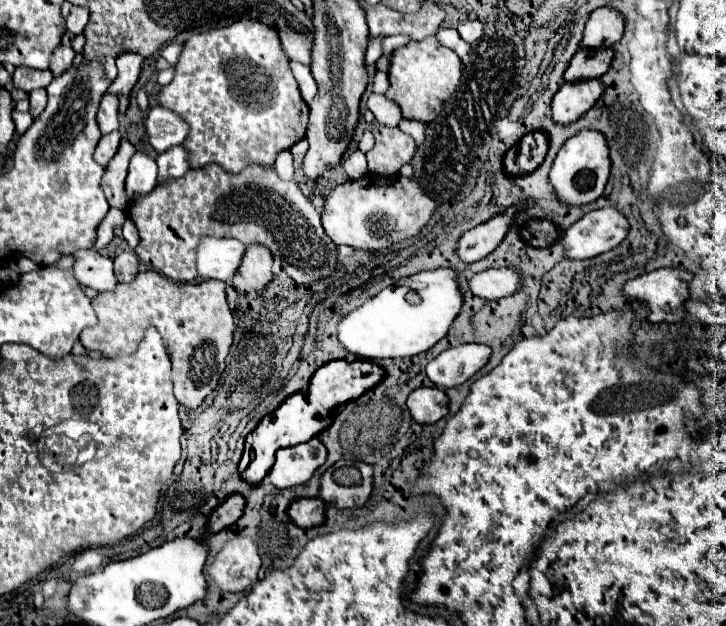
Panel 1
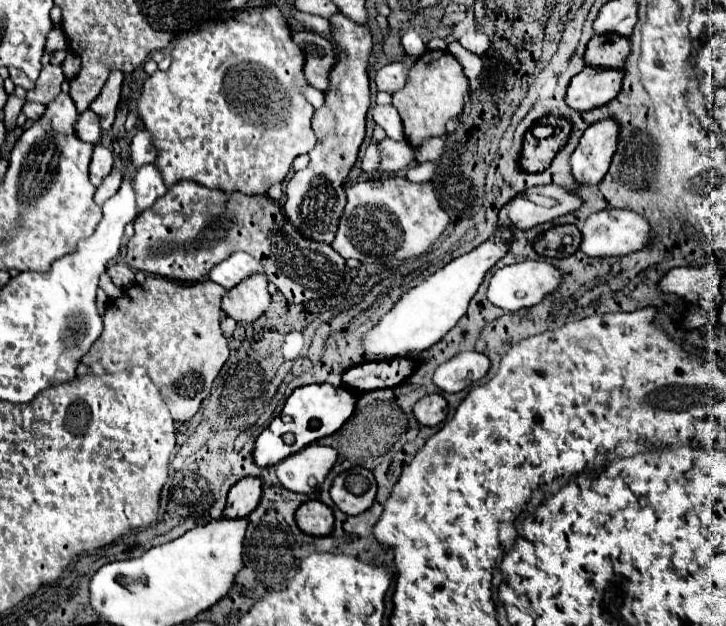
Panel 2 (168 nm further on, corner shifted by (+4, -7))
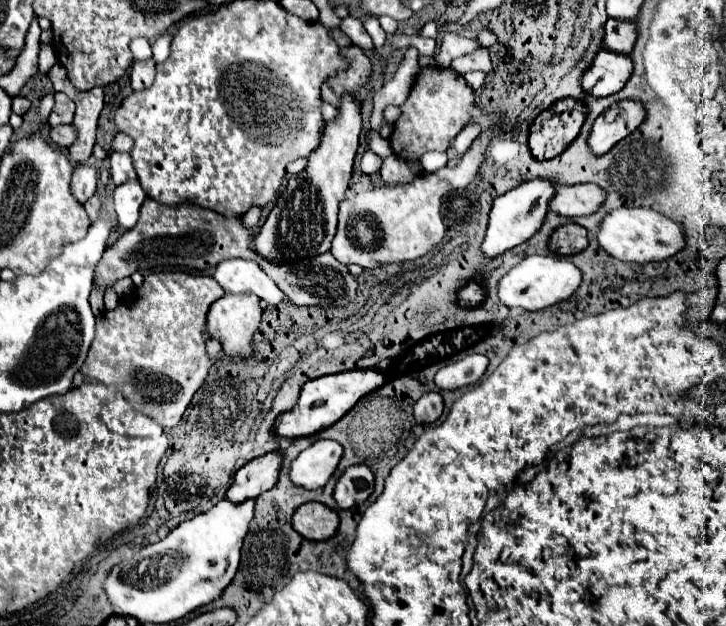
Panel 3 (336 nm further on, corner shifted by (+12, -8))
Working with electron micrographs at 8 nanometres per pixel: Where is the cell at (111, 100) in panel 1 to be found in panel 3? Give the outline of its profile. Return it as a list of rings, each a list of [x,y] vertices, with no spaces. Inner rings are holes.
[[[60,125],[60,127],[52,127],[50,129],[50,139],[56,145],[62,147],[70,147],[76,141],[76,127],[72,125]]]

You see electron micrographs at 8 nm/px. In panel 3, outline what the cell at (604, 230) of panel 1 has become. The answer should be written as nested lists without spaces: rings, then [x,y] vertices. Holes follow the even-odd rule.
[[[622,207],[622,209],[608,213],[600,221],[598,231],[596,231],[596,241],[602,251],[606,251],[608,255],[612,255],[620,261],[646,263],[646,261],[662,261],[662,259],[678,253],[684,247],[684,233],[678,223],[660,215],[654,209]]]

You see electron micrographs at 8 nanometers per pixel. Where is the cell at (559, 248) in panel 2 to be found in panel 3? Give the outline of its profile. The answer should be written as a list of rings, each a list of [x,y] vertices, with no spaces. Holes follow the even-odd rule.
[[[568,223],[568,225],[558,227],[550,235],[550,239],[548,239],[548,249],[552,253],[564,255],[564,257],[580,253],[582,249],[586,249],[586,245],[588,245],[586,229],[580,227],[580,225],[576,225],[576,223]]]

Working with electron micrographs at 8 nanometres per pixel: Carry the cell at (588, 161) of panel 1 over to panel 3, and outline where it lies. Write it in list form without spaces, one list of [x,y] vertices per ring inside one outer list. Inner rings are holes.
[[[620,101],[604,111],[592,125],[588,149],[594,155],[604,155],[612,145],[630,135],[644,121],[644,107],[636,101]]]

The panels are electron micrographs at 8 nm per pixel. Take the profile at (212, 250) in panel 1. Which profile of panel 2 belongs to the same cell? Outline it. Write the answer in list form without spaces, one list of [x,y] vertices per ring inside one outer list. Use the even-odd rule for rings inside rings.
[[[234,252],[232,256],[228,256],[224,262],[216,264],[208,278],[220,286],[224,286],[226,290],[234,288],[238,282],[242,282],[244,278],[248,278],[250,274],[264,274],[262,264],[252,258],[246,252]]]

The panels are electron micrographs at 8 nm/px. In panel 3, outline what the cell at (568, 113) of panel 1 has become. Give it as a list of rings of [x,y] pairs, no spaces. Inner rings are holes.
[[[598,51],[592,65],[580,77],[580,87],[592,97],[608,97],[624,87],[630,73],[632,61],[628,55]]]

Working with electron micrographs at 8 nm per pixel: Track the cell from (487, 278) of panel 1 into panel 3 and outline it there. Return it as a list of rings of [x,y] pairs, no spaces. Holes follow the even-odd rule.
[[[532,255],[524,257],[498,281],[498,299],[506,307],[522,307],[526,311],[538,311],[558,301],[568,299],[580,285],[580,269],[560,255]]]

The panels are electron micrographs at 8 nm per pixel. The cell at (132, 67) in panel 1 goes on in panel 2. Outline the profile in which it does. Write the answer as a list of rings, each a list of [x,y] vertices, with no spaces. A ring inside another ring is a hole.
[[[114,70],[114,72],[108,76],[108,80],[106,80],[102,92],[98,94],[98,98],[96,98],[96,100],[92,102],[92,106],[90,106],[90,110],[92,110],[96,116],[100,116],[100,128],[102,128],[102,132],[110,130],[110,126],[112,126],[112,122],[114,122],[116,104],[118,104],[118,100],[120,100],[122,78],[124,78],[124,74],[120,74],[118,70]]]

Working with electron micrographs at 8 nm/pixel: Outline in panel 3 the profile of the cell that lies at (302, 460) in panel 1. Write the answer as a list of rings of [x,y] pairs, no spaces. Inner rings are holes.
[[[318,439],[304,449],[292,463],[288,477],[304,489],[320,489],[326,485],[342,457],[342,447],[332,439]]]

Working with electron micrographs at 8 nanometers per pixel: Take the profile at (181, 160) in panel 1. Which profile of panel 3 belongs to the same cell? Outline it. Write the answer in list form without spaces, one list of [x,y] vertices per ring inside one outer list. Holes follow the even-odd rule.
[[[132,179],[124,185],[118,185],[114,191],[114,205],[118,215],[120,229],[132,229],[138,221],[138,211],[146,199],[144,189],[140,189],[138,179]]]

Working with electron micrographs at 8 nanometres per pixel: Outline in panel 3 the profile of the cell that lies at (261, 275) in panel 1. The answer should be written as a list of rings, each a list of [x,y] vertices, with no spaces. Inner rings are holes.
[[[226,293],[210,305],[208,333],[222,343],[228,357],[244,357],[250,353],[252,335],[260,325],[260,299],[252,293]]]

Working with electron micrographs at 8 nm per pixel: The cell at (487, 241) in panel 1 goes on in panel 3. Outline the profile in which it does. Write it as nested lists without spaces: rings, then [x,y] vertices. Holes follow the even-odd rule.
[[[584,183],[584,185],[556,185],[556,195],[552,197],[550,211],[562,217],[578,217],[594,213],[602,201],[604,191],[598,185]]]

